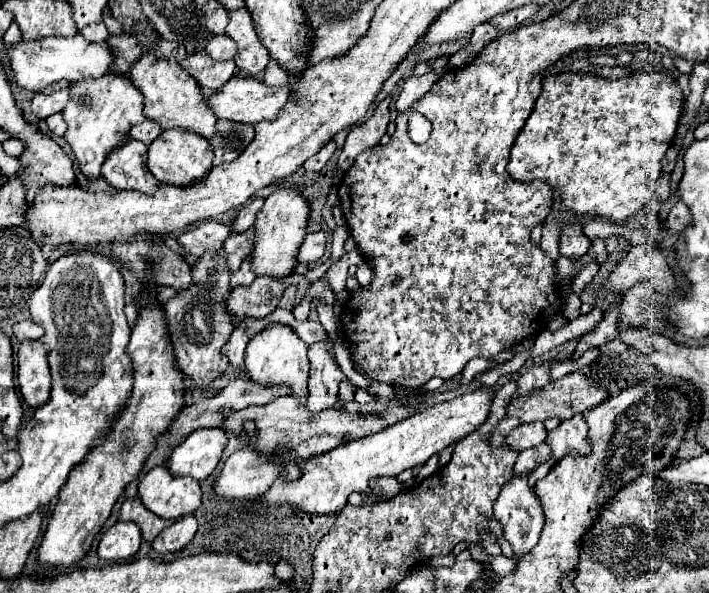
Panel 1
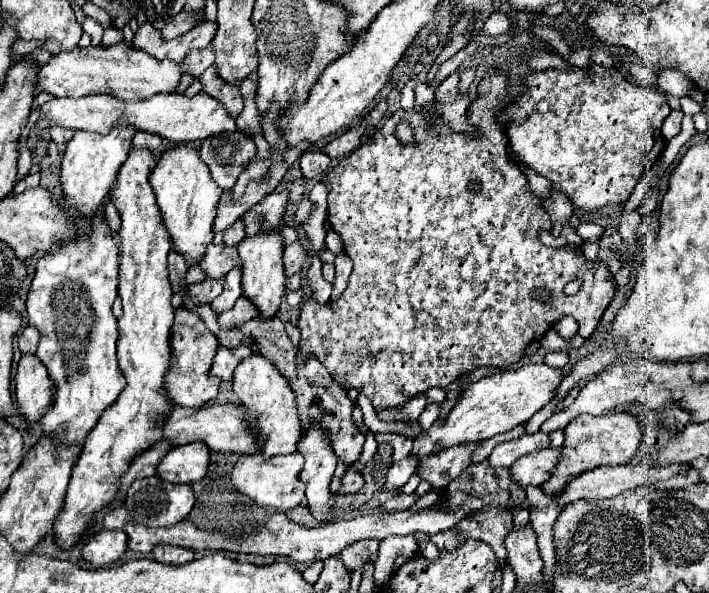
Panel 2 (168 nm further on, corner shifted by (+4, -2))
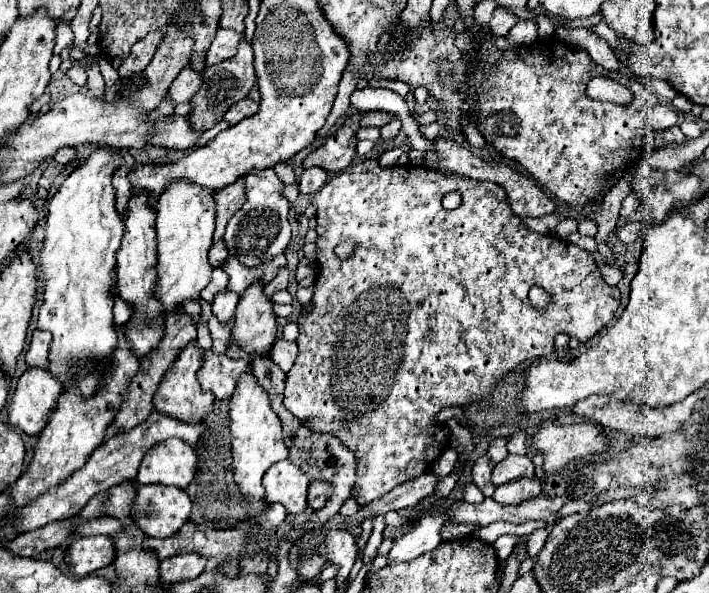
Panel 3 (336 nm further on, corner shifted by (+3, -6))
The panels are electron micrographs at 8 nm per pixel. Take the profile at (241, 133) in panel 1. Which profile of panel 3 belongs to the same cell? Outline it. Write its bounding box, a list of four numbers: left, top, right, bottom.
[223,170,291,268]

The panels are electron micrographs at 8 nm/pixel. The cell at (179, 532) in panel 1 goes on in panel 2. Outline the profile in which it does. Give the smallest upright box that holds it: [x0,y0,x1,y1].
[152,544,194,566]

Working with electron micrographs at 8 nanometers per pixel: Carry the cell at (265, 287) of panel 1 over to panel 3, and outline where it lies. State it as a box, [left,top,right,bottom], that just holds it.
[207,316,233,354]

